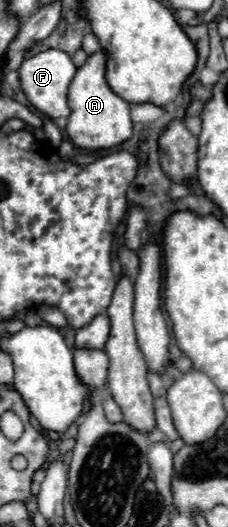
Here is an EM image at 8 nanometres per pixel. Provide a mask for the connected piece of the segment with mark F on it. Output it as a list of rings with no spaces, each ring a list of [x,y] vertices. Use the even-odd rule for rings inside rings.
[[[46,49],[32,57],[26,57],[18,69],[20,87],[22,87],[24,95],[40,113],[48,115],[50,119],[70,115],[70,109],[66,105],[66,95],[68,95],[68,85],[70,85],[74,73],[76,73],[76,67],[74,67],[70,55],[60,49]]]

